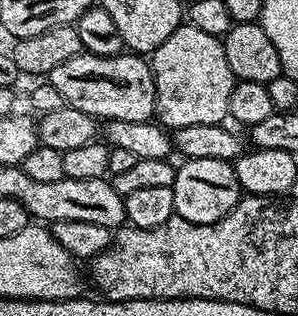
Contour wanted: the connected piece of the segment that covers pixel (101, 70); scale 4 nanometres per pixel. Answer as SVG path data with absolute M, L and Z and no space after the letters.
M83 53L68 57L68 61L56 65L48 76L56 85L66 106L80 109L99 121L144 121L151 122L156 115L156 85L154 71L149 62L137 53L121 53L112 56L98 56Z

